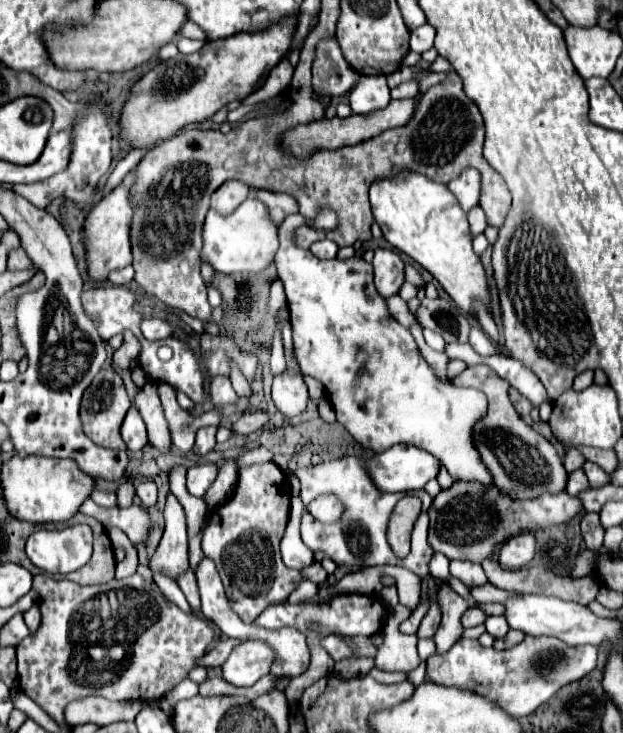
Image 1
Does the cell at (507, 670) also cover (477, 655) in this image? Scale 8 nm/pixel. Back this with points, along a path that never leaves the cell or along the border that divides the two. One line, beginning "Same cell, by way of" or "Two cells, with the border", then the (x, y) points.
Same cell, by way of (489, 673)

